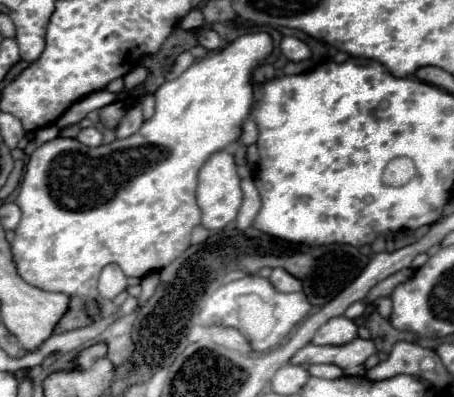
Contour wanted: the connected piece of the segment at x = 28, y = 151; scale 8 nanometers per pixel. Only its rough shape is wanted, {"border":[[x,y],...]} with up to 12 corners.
{"border":[[56,124],[35,132],[35,139],[24,149],[31,155],[41,144],[59,135]]}

